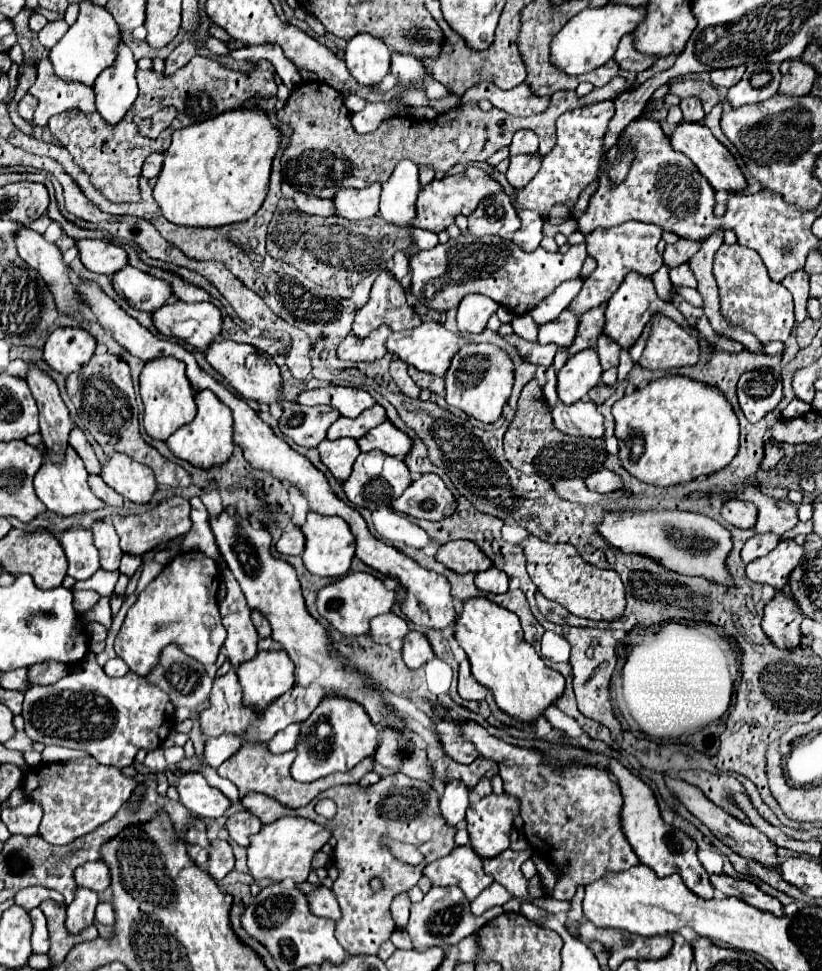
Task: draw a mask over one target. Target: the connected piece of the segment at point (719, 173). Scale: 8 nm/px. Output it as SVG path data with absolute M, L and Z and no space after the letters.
M687 120L679 122L675 126L675 134L669 136L669 140L671 140L673 150L679 150L687 158L691 158L691 162L699 168L699 172L709 180L713 190L741 192L747 186L747 182L745 182L735 158L731 156L731 152L711 134L711 130L703 122L687 122Z

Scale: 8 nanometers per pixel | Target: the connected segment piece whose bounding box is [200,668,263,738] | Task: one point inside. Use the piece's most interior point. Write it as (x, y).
(225, 711)

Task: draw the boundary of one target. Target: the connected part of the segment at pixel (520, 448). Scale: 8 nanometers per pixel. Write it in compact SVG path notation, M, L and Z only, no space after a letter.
M533 378L529 384L525 384L519 396L519 408L515 412L515 418L505 432L505 458L511 462L513 468L521 470L523 474L539 474L555 482L559 478L587 478L599 472L603 468L603 462L607 460L607 450L603 438L569 436L559 432L553 426L553 418L545 402L543 390Z

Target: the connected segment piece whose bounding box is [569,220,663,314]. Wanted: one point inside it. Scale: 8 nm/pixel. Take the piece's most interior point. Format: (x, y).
(633, 246)

